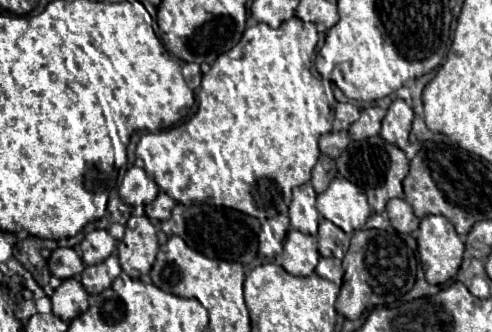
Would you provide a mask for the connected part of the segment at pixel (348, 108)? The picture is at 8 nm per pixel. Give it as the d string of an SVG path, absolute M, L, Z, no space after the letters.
M338 104L334 110L334 130L348 130L352 122L356 122L360 116L360 110L352 104Z

